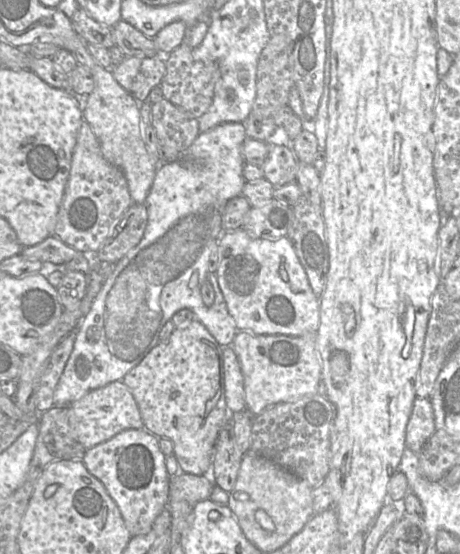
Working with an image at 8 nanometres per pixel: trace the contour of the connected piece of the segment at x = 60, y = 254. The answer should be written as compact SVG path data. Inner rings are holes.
M49 236L32 246L25 246L20 253L25 257L55 265L63 265L76 256L82 256L77 249L64 243L56 236Z

